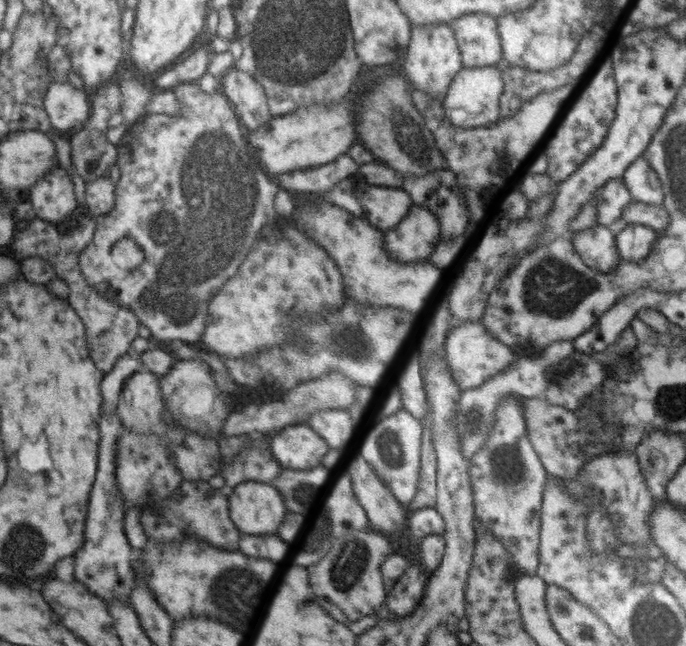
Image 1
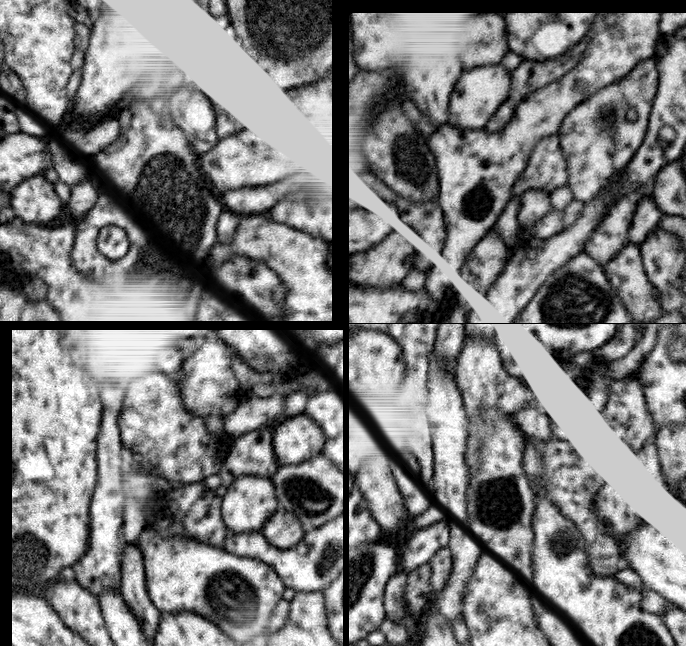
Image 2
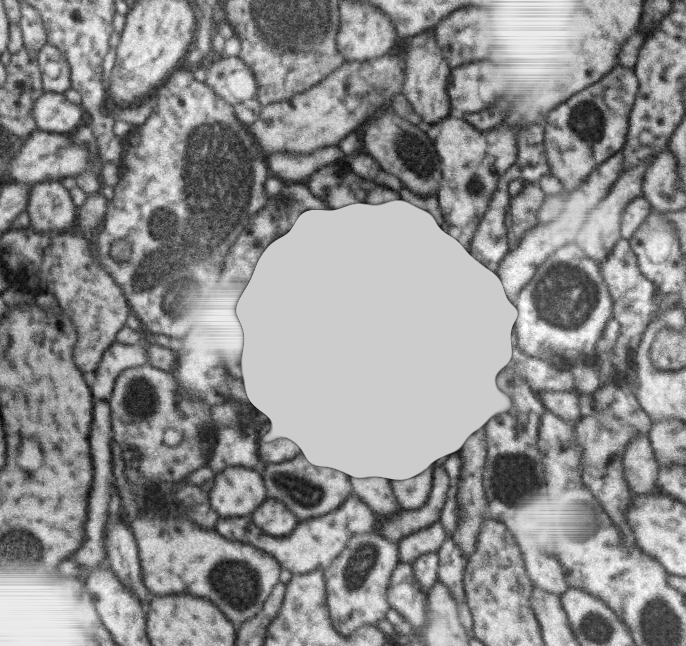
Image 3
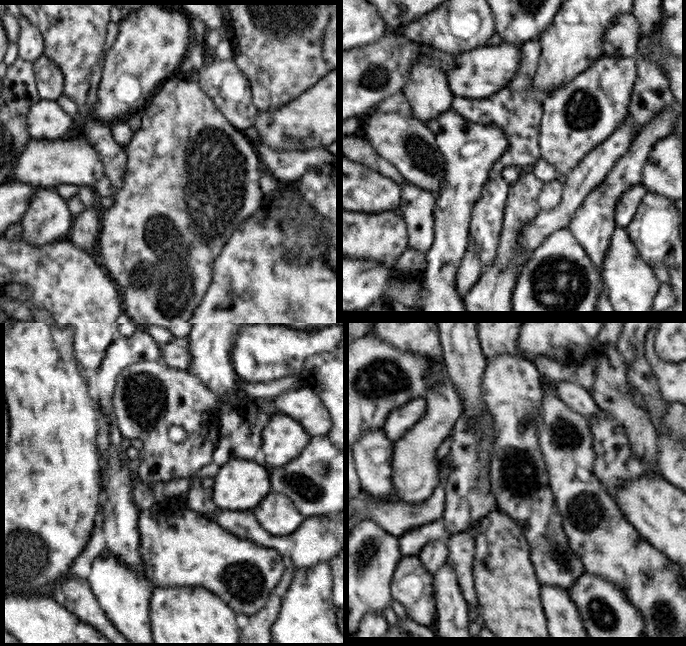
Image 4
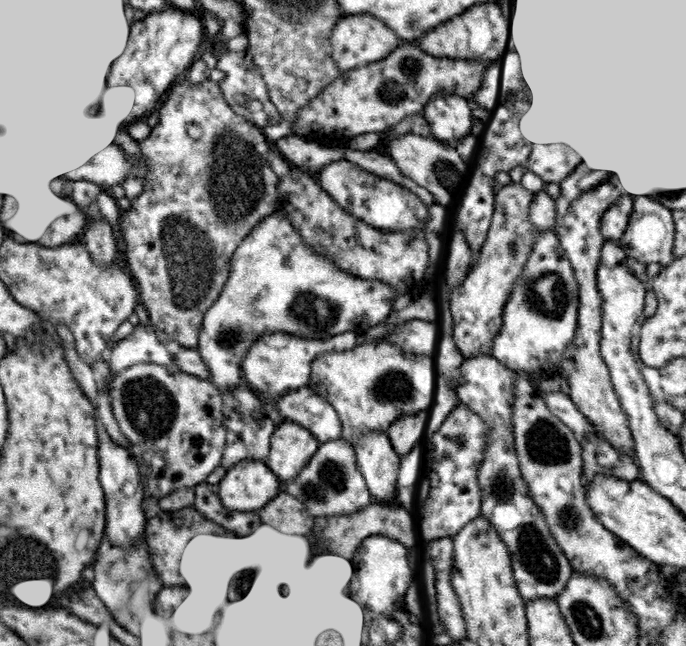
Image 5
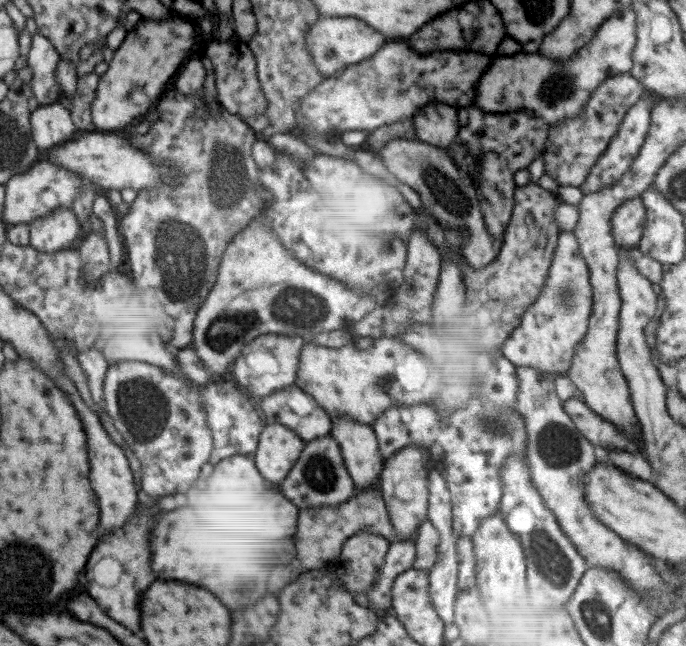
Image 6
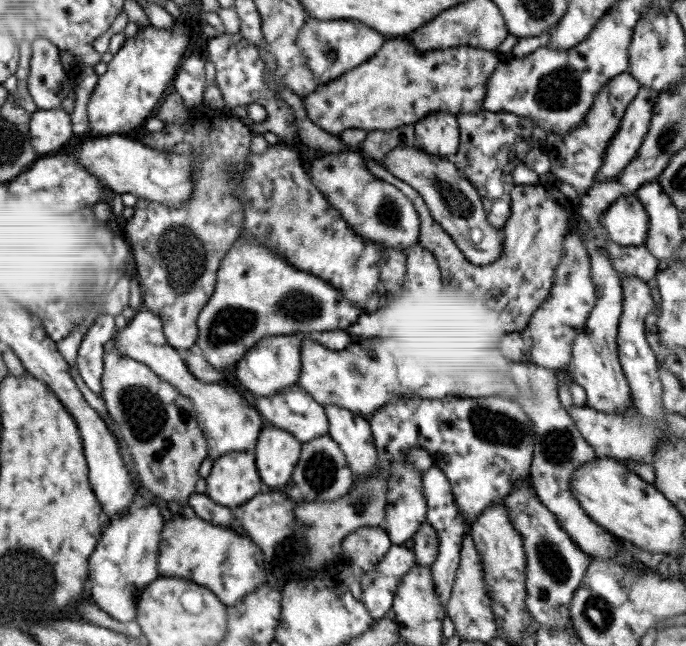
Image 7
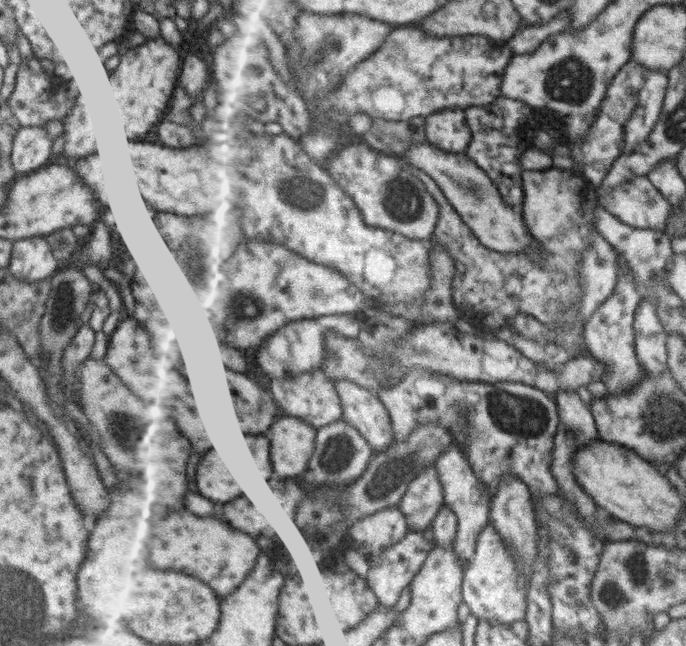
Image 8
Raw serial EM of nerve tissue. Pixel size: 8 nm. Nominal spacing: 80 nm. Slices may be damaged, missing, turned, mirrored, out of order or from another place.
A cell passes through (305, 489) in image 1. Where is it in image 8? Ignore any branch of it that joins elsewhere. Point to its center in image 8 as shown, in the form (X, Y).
(340, 458)

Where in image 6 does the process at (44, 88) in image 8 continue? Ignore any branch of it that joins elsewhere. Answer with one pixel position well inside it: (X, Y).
(42, 57)

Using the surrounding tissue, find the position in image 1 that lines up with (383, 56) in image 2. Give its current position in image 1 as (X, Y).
(383, 52)

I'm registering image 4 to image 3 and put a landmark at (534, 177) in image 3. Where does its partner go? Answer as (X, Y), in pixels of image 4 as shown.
(530, 164)

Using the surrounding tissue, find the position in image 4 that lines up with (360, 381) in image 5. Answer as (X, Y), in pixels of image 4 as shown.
(353, 370)

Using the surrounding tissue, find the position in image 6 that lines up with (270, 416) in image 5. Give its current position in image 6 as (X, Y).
(257, 414)

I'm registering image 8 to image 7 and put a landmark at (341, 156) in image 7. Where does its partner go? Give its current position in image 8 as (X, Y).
(349, 145)

